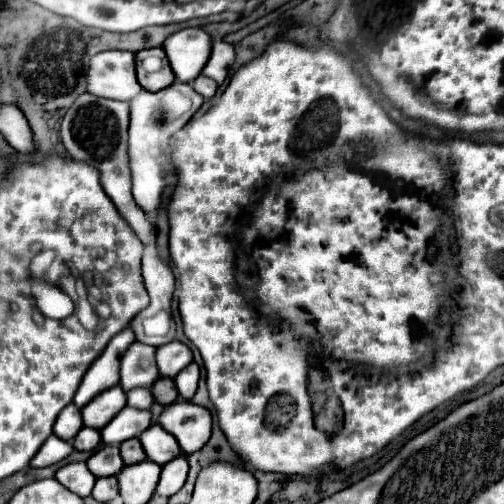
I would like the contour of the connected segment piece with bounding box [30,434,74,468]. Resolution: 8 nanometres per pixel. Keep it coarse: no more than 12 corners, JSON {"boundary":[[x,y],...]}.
{"boundary":[[48,436],[36,456],[32,468],[52,466],[64,460],[74,446]]}

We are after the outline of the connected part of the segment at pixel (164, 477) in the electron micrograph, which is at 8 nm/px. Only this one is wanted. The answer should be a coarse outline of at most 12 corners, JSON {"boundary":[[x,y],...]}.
{"boundary":[[178,456],[162,466],[156,494],[174,496],[186,482],[188,462]]}

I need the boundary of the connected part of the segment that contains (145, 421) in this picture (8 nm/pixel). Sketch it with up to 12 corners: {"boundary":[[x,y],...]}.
{"boundary":[[122,408],[100,430],[104,444],[138,438],[150,412]]}

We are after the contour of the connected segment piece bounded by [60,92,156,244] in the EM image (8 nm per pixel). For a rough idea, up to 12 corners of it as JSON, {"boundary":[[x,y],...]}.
{"boundary":[[86,92],[62,118],[72,158],[92,164],[144,244],[154,228],[132,198],[128,102]]}

